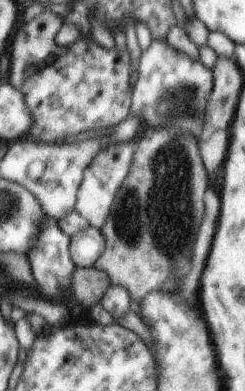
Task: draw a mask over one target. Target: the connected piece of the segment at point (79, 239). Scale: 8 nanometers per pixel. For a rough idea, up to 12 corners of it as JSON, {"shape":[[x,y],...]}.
{"shape":[[93,226],[71,235],[75,266],[93,266],[104,237]]}

